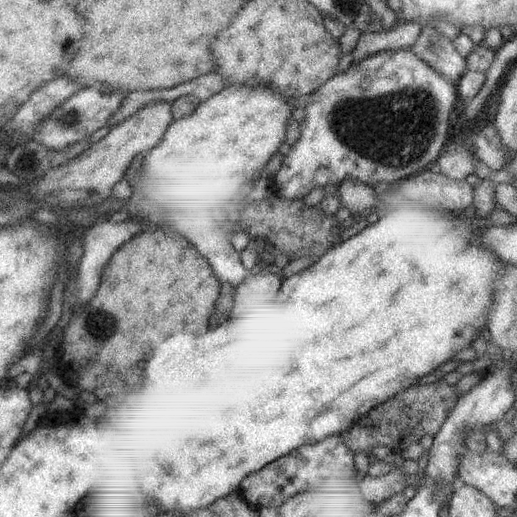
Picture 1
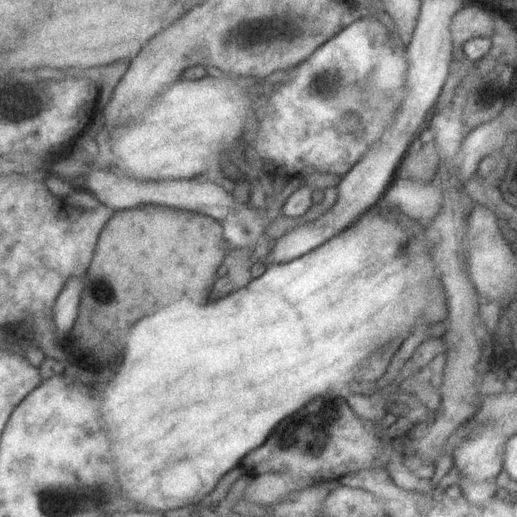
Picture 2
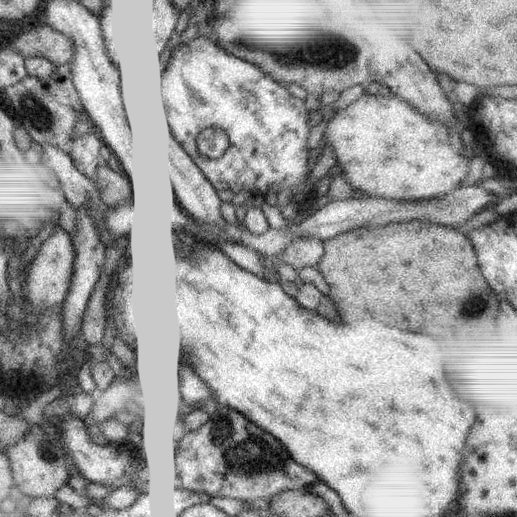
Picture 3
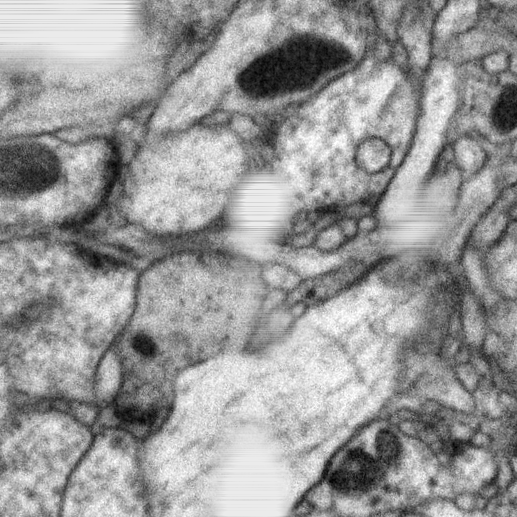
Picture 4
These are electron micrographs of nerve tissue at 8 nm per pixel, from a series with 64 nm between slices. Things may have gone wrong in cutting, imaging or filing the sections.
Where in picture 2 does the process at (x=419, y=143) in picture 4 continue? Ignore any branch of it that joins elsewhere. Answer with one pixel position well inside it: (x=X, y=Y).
(x=431, y=50)

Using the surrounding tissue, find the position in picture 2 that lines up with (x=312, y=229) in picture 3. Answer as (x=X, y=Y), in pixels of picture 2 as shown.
(x=235, y=211)

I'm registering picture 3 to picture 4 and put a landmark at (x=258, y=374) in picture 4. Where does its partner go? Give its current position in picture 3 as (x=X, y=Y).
(x=336, y=350)

